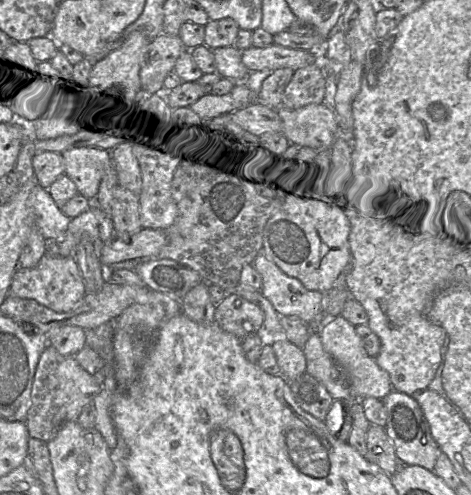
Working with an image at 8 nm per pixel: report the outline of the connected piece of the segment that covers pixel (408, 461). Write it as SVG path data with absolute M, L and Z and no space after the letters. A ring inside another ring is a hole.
M392 390L382 401L387 411L386 433L394 446L399 462L404 465L422 466L433 471L442 451L432 436L429 423L418 402L396 390Z

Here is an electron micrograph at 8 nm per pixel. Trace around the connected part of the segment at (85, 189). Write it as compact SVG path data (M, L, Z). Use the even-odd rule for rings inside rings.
M89 147L64 151L65 173L76 186L77 193L93 202L100 182L111 165L110 152L100 152Z

